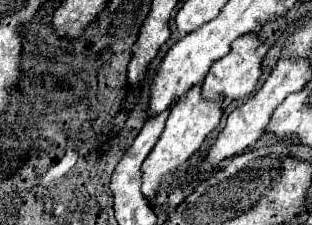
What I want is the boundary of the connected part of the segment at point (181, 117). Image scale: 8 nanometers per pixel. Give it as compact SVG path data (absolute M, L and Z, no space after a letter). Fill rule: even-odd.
M202 84L192 86L192 90L188 90L188 94L184 98L180 98L166 120L166 126L156 142L156 146L152 148L152 152L146 156L144 164L142 164L142 176L144 176L144 184L142 184L142 194L150 200L156 196L156 190L160 188L160 184L166 180L168 174L174 174L178 168L182 168L192 154L202 146L202 142L206 140L206 136L218 126L220 118L222 118L222 100L206 100L202 96Z

